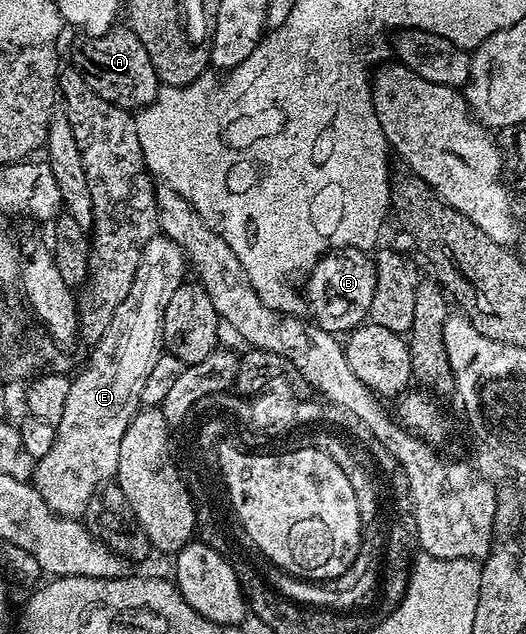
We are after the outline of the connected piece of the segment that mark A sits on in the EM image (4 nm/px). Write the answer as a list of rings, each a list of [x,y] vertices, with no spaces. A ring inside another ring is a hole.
[[[117,25],[104,35],[85,38],[76,55],[75,66],[87,76],[90,89],[106,101],[119,107],[143,109],[156,100],[156,92],[162,84],[156,77],[156,70],[146,53],[142,41],[127,26]]]

